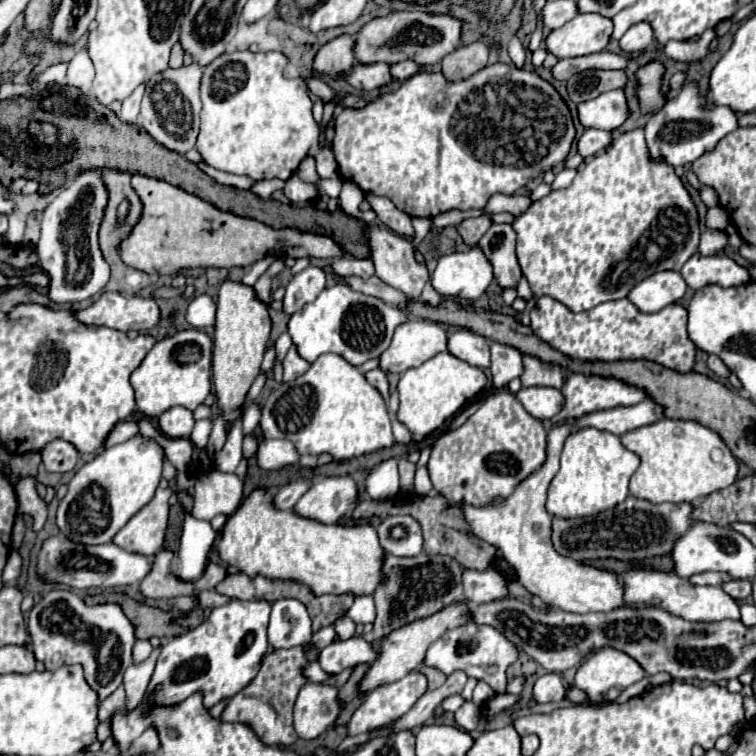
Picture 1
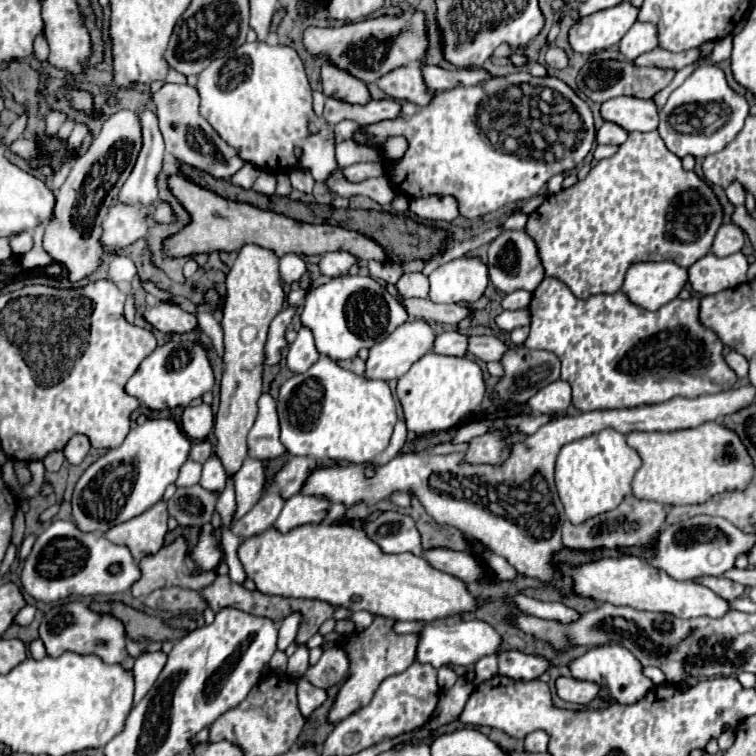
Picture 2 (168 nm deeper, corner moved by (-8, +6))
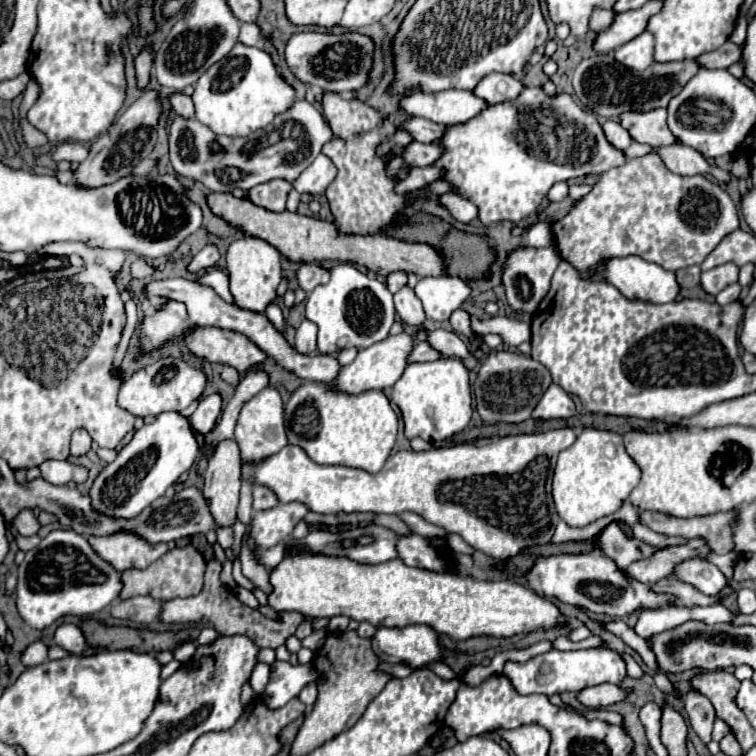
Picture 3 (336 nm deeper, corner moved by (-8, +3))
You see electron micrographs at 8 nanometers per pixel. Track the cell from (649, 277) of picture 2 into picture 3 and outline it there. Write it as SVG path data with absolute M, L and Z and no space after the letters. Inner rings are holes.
M636 256L604 260L600 266L596 266L590 272L588 280L592 280L592 282L608 282L608 284L616 286L630 300L646 300L646 302L654 302L654 304L672 302L678 296L678 290L680 290L674 272L668 272L658 264L646 262L644 258L636 258Z

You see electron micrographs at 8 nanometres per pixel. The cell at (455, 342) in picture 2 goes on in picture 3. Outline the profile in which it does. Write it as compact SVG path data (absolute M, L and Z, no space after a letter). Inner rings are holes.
M416 342L412 348L412 354L408 356L408 362L430 362L430 360L438 360L440 354L436 350L432 350L426 342Z

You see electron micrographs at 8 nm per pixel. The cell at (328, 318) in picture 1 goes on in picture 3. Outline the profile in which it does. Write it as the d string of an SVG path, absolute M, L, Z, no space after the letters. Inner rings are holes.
M336 264L330 268L330 280L308 294L306 318L318 324L320 354L334 354L350 346L368 348L384 340L394 324L396 310L386 284L376 278L368 278L354 264Z

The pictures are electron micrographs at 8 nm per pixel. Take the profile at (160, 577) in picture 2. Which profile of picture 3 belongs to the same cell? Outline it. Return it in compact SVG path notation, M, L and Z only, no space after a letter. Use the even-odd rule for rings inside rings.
M192 544L168 550L162 558L158 558L156 562L152 562L152 566L144 568L144 570L122 572L120 574L120 580L122 580L120 598L128 600L132 596L152 596L154 600L166 602L172 598L196 596L196 594L200 594L202 584L204 584L204 568L206 568L206 562Z

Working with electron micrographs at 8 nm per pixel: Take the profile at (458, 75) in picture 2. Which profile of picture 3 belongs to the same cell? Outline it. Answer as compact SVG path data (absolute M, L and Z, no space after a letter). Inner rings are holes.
M488 74L476 88L474 94L484 98L488 104L500 104L500 102L512 102L516 100L524 90L524 84L520 78L512 74Z

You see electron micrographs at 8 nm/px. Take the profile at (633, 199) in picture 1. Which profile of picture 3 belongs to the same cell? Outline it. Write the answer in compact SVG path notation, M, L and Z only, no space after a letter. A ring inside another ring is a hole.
M656 154L632 158L624 166L604 172L594 184L592 192L580 198L578 206L574 206L568 212L568 216L552 224L556 250L582 276L586 276L596 262L602 262L612 256L628 256L628 254L660 264L666 270L678 270L678 268L702 264L702 260L720 244L720 240L738 228L740 222L738 222L736 204L718 184L706 180L704 176L674 174L664 166L664 162Z

